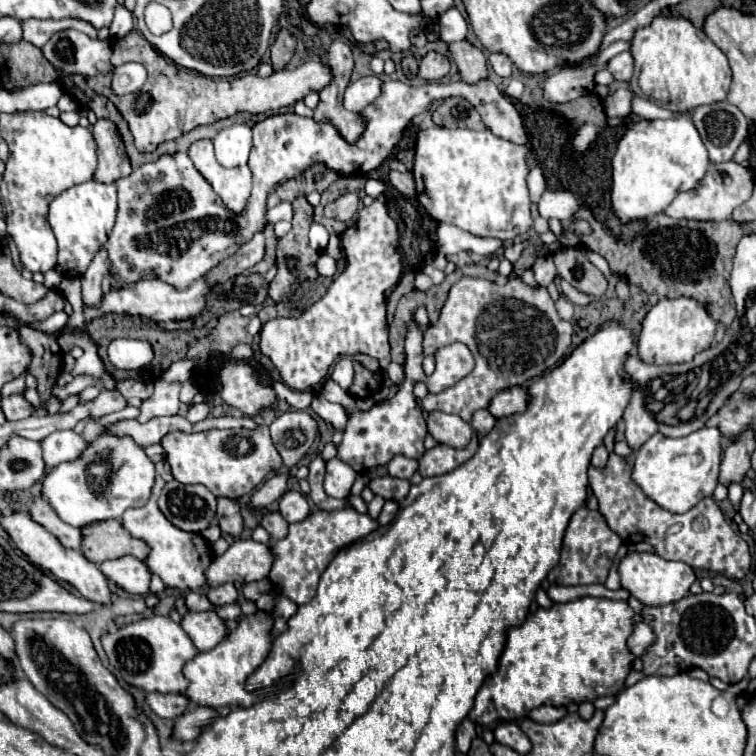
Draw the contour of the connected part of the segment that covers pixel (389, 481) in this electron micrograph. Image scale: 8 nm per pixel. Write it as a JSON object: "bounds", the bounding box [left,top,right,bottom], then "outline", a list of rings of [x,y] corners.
{"bounds":[369,477,409,501],"outline":[[[377,477],[377,479],[369,481],[369,489],[375,495],[381,495],[383,499],[401,501],[409,493],[409,481],[395,479],[395,477]]]}

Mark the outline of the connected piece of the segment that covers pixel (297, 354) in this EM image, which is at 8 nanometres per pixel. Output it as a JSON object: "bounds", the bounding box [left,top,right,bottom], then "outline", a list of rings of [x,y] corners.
{"bounds":[261,199,403,391],"outline":[[[375,199],[369,207],[359,211],[357,223],[341,237],[347,269],[335,277],[327,295],[311,305],[301,317],[267,321],[261,331],[261,353],[273,361],[283,383],[297,391],[307,391],[323,383],[329,367],[339,355],[371,355],[379,359],[383,375],[391,363],[385,291],[393,289],[403,273],[397,223],[389,217],[385,203]]]}

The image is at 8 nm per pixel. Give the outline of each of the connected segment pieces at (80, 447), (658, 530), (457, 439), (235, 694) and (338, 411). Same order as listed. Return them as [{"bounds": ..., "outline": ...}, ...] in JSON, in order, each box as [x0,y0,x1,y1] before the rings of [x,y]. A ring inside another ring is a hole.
[{"bounds":[41,431,89,467],"outline":[[[53,431],[41,441],[43,461],[47,467],[57,467],[65,461],[77,461],[81,453],[89,447],[89,441],[75,431]]]},{"bounds":[589,453,751,579],"outline":[[[609,453],[609,465],[605,465],[605,469],[597,469],[593,465],[589,467],[589,487],[599,501],[599,513],[605,517],[613,533],[617,533],[625,543],[647,541],[655,547],[659,557],[683,561],[693,569],[703,569],[711,575],[723,575],[727,579],[741,579],[747,575],[751,565],[749,547],[727,525],[713,497],[705,497],[683,515],[673,515],[641,493],[639,485],[631,479],[631,471],[633,469],[627,459],[617,453]],[[673,525],[677,525],[677,533],[669,533]]]},{"bounds":[427,411,473,449],"outline":[[[443,411],[427,413],[427,427],[437,443],[443,443],[455,449],[465,449],[465,445],[469,445],[473,435],[469,423],[465,423],[457,415],[449,415]]]},{"bounds":[183,611,273,707],"outline":[[[257,611],[255,615],[241,617],[241,621],[231,629],[229,637],[223,639],[219,645],[215,645],[211,651],[197,653],[197,657],[189,659],[183,667],[183,675],[189,679],[189,687],[185,689],[185,697],[189,703],[197,707],[249,707],[257,701],[255,695],[245,691],[247,677],[265,661],[271,649],[271,631],[273,617],[269,617],[265,611]]]},{"bounds":[311,393,349,431],"outline":[[[319,393],[319,395],[313,397],[311,409],[313,409],[321,419],[325,419],[325,423],[333,425],[333,429],[339,429],[339,431],[345,429],[349,417],[347,417],[345,409],[343,409],[339,403],[329,403],[329,401]]]}]

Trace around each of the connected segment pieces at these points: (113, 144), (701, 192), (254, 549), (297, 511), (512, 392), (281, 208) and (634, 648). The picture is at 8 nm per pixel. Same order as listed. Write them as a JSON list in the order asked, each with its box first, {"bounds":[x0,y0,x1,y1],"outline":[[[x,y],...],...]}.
[{"bounds":[91,119,131,183],"outline":[[[99,119],[91,131],[99,155],[99,165],[93,179],[99,183],[115,183],[121,177],[127,177],[131,173],[131,163],[115,123],[107,119]]]},{"bounds":[665,161,755,221],"outline":[[[729,161],[721,165],[709,165],[705,179],[691,191],[683,191],[675,197],[675,201],[667,207],[665,215],[673,219],[695,219],[695,221],[725,221],[731,219],[733,209],[743,205],[753,191],[755,175],[751,169]]]},{"bounds":[205,539,273,587],"outline":[[[239,539],[221,557],[213,557],[205,579],[209,587],[217,587],[227,581],[261,581],[269,575],[271,563],[273,555],[267,545]]]},{"bounds":[279,491,311,523],"outline":[[[287,491],[287,493],[281,497],[279,511],[281,511],[281,515],[287,519],[287,523],[303,521],[303,519],[309,517],[309,513],[311,513],[305,495],[301,495],[299,491]]]},{"bounds":[489,387,529,419],"outline":[[[511,387],[501,391],[489,405],[489,413],[495,419],[509,417],[513,413],[523,413],[525,405],[529,403],[529,391],[527,387]]]},{"bounds":[267,203,293,223],"outline":[[[279,203],[277,207],[267,211],[267,219],[269,223],[277,223],[277,221],[291,221],[293,217],[293,207],[291,203]]]},{"bounds":[629,623,655,657],"outline":[[[637,623],[635,629],[633,629],[633,633],[631,633],[631,637],[629,637],[629,651],[635,657],[639,657],[653,643],[653,639],[655,639],[655,635],[653,635],[651,627],[645,625],[645,623]]]}]

